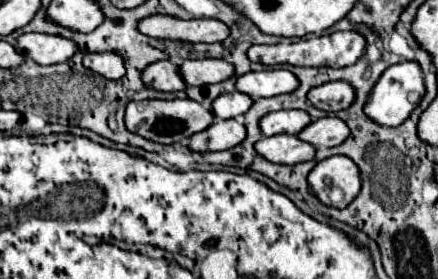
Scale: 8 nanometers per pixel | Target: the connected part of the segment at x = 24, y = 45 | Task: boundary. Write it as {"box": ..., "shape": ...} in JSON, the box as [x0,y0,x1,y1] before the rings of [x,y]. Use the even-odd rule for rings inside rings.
{"box":[17,33,77,65],"shape":[[[25,33],[17,39],[17,49],[41,65],[53,65],[73,57],[73,53],[77,53],[77,43],[61,35]]]}

